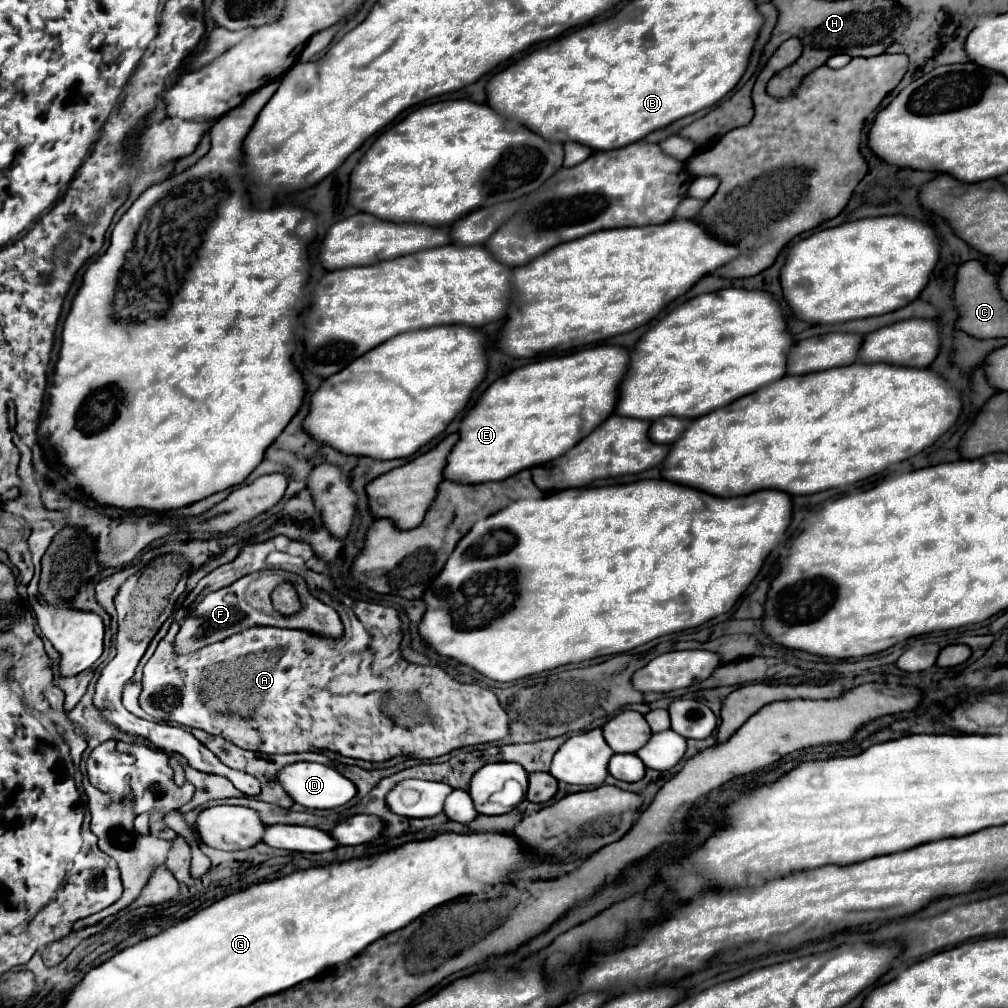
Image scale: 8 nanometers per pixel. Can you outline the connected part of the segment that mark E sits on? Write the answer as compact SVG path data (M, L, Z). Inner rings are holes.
M596 345L590 349L580 349L570 355L528 363L496 379L462 419L460 441L454 445L444 471L446 479L458 483L502 481L522 469L532 469L536 465L558 459L558 455L570 451L576 443L580 443L586 435L590 435L614 413L620 383L626 375L628 363L630 349L620 345Z

